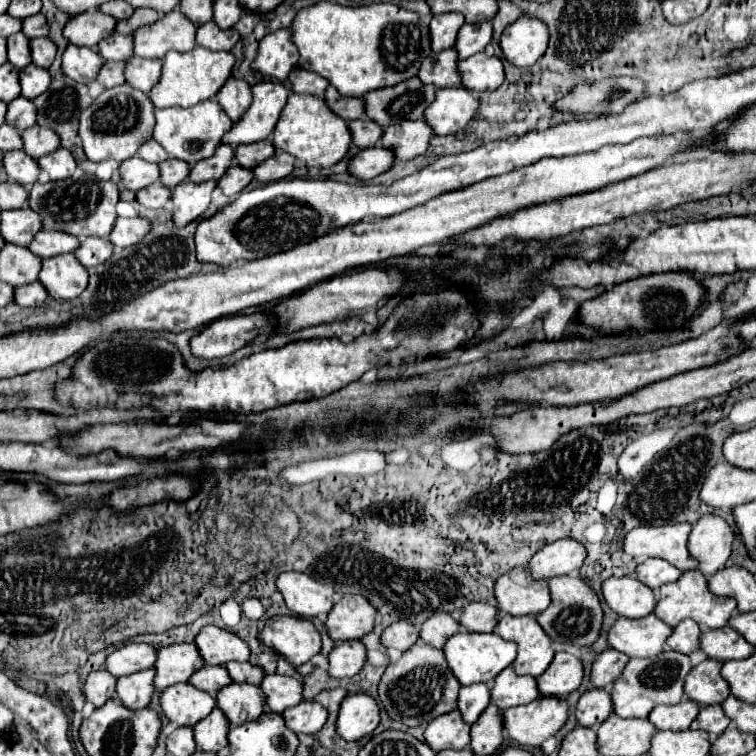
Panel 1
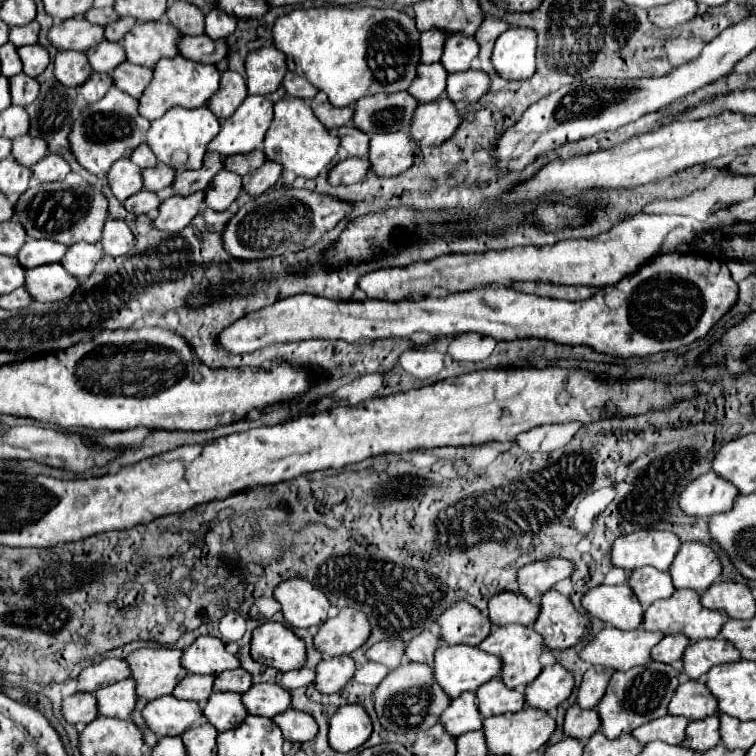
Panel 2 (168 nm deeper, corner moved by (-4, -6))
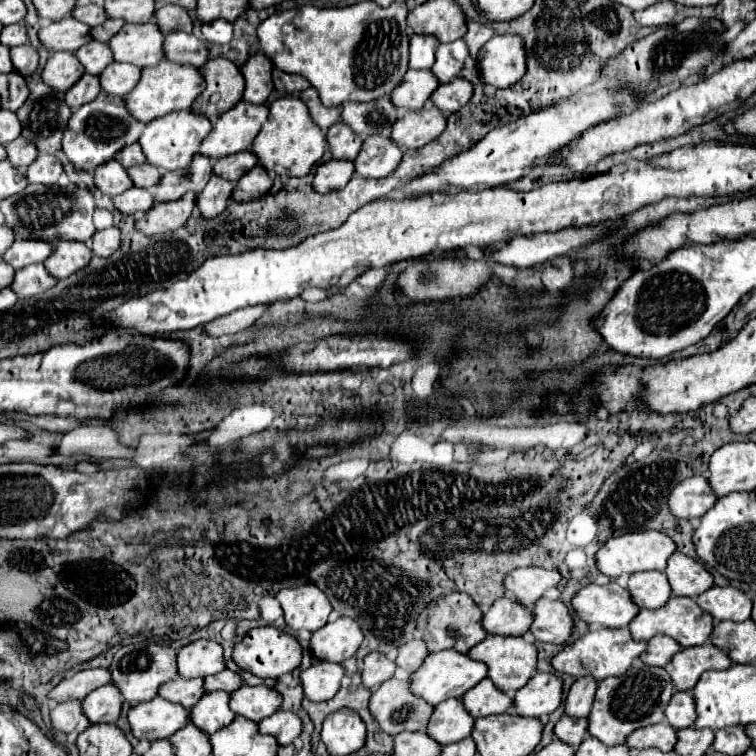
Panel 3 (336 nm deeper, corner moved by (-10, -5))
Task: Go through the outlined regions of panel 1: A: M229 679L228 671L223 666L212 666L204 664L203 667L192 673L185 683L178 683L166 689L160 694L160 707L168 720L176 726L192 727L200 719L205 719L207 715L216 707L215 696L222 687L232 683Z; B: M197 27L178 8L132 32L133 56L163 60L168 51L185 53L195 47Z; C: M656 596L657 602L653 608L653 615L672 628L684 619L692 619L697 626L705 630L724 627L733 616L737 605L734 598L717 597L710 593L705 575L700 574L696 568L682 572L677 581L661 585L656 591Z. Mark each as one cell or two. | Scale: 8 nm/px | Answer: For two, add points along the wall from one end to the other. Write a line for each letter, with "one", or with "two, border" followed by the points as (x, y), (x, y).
A: two, border (186, 682), (200, 689), (214, 696)
B: one
C: one

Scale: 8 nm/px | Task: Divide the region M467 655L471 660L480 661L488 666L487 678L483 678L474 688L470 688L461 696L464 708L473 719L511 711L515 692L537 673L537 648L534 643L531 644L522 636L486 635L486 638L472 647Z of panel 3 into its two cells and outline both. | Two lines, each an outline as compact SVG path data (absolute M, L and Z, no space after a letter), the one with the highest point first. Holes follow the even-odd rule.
M486 635L476 646L468 651L471 660L480 661L488 666L487 678L503 692L514 695L522 688L532 675L537 673L537 648L534 643L526 641L522 636L506 637Z
M483 678L461 696L461 702L473 719L502 714L513 709L513 695L498 690L488 678Z

